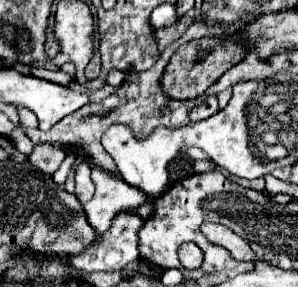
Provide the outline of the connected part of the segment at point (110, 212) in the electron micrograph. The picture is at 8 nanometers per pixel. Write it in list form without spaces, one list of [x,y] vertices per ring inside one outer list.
[[[93,168],[93,180],[97,184],[95,196],[83,206],[83,210],[87,214],[87,222],[99,234],[109,230],[111,220],[119,212],[129,212],[147,202],[147,194],[143,190],[127,186],[119,176],[107,174],[105,170]]]

